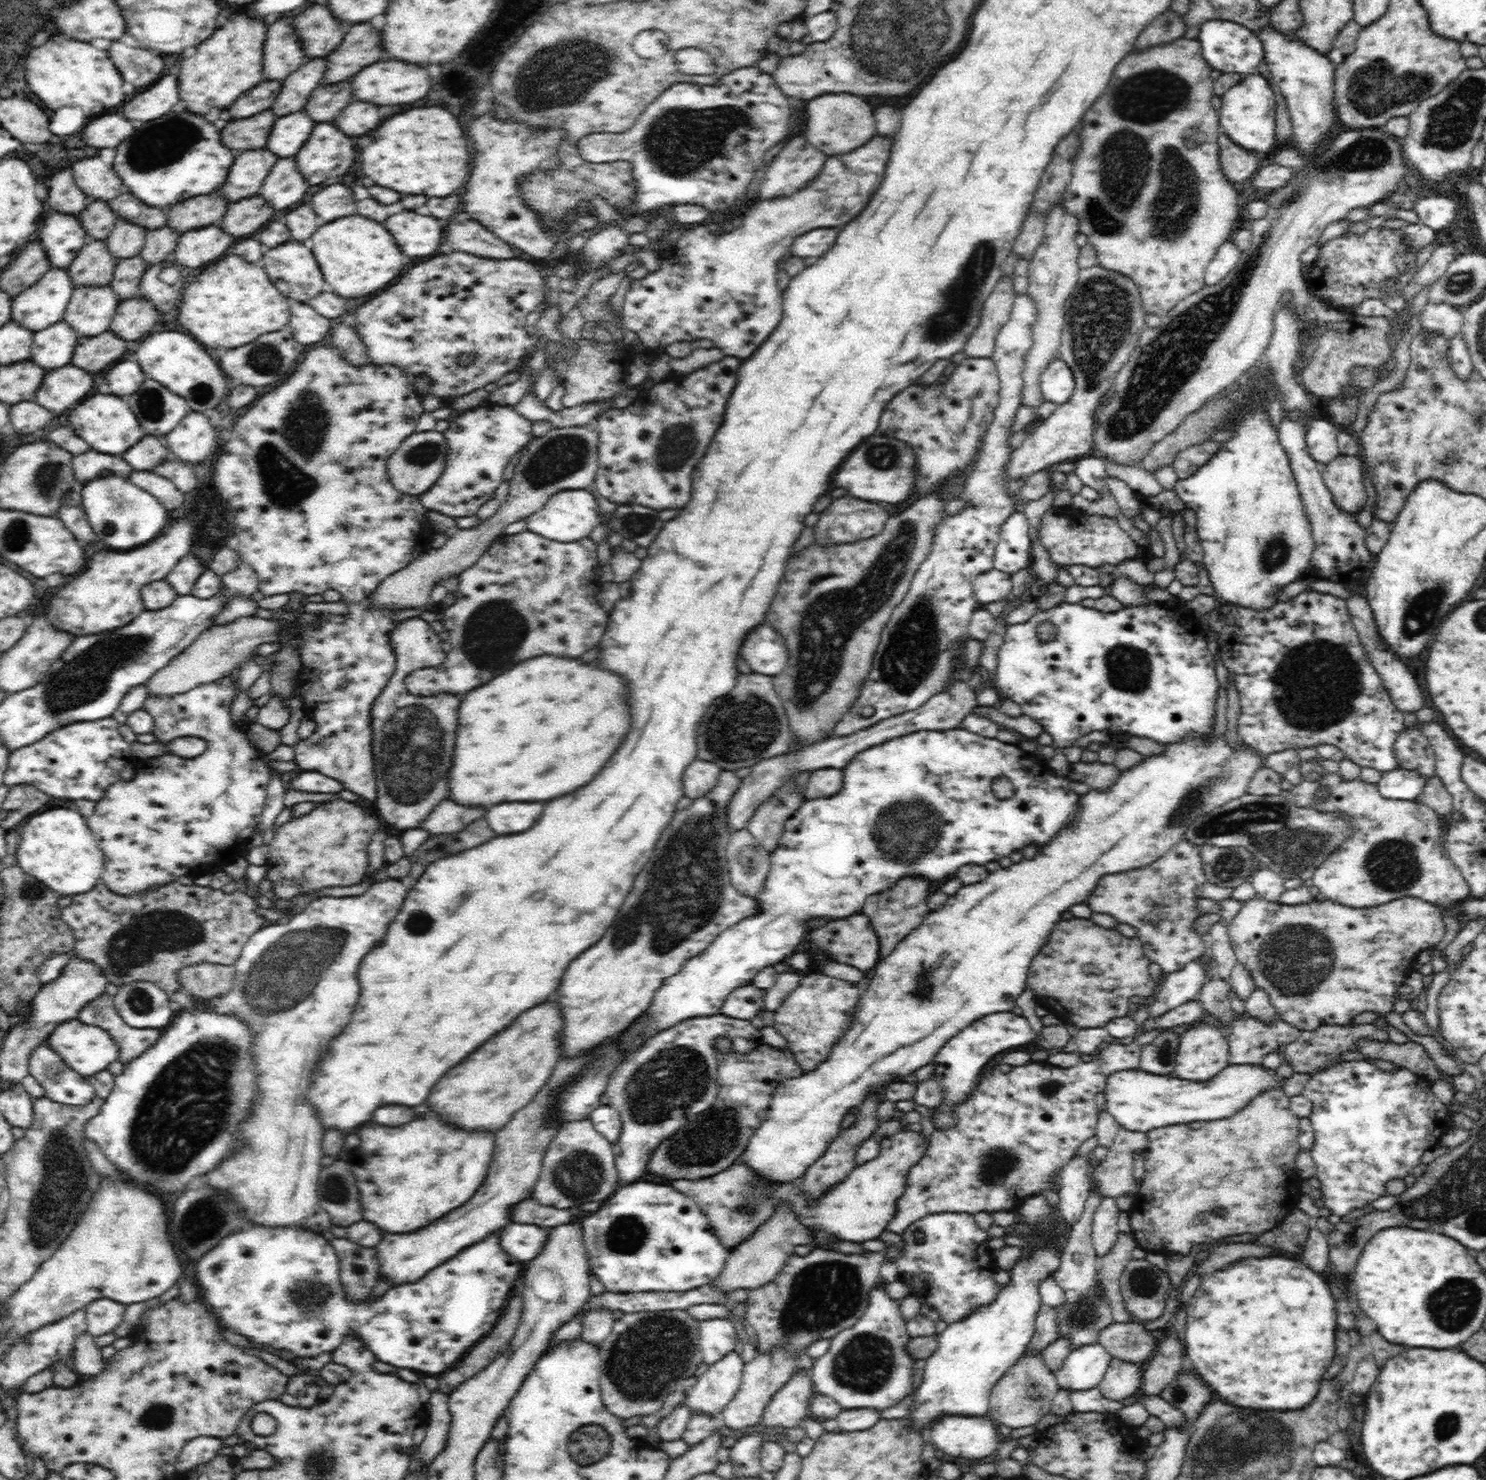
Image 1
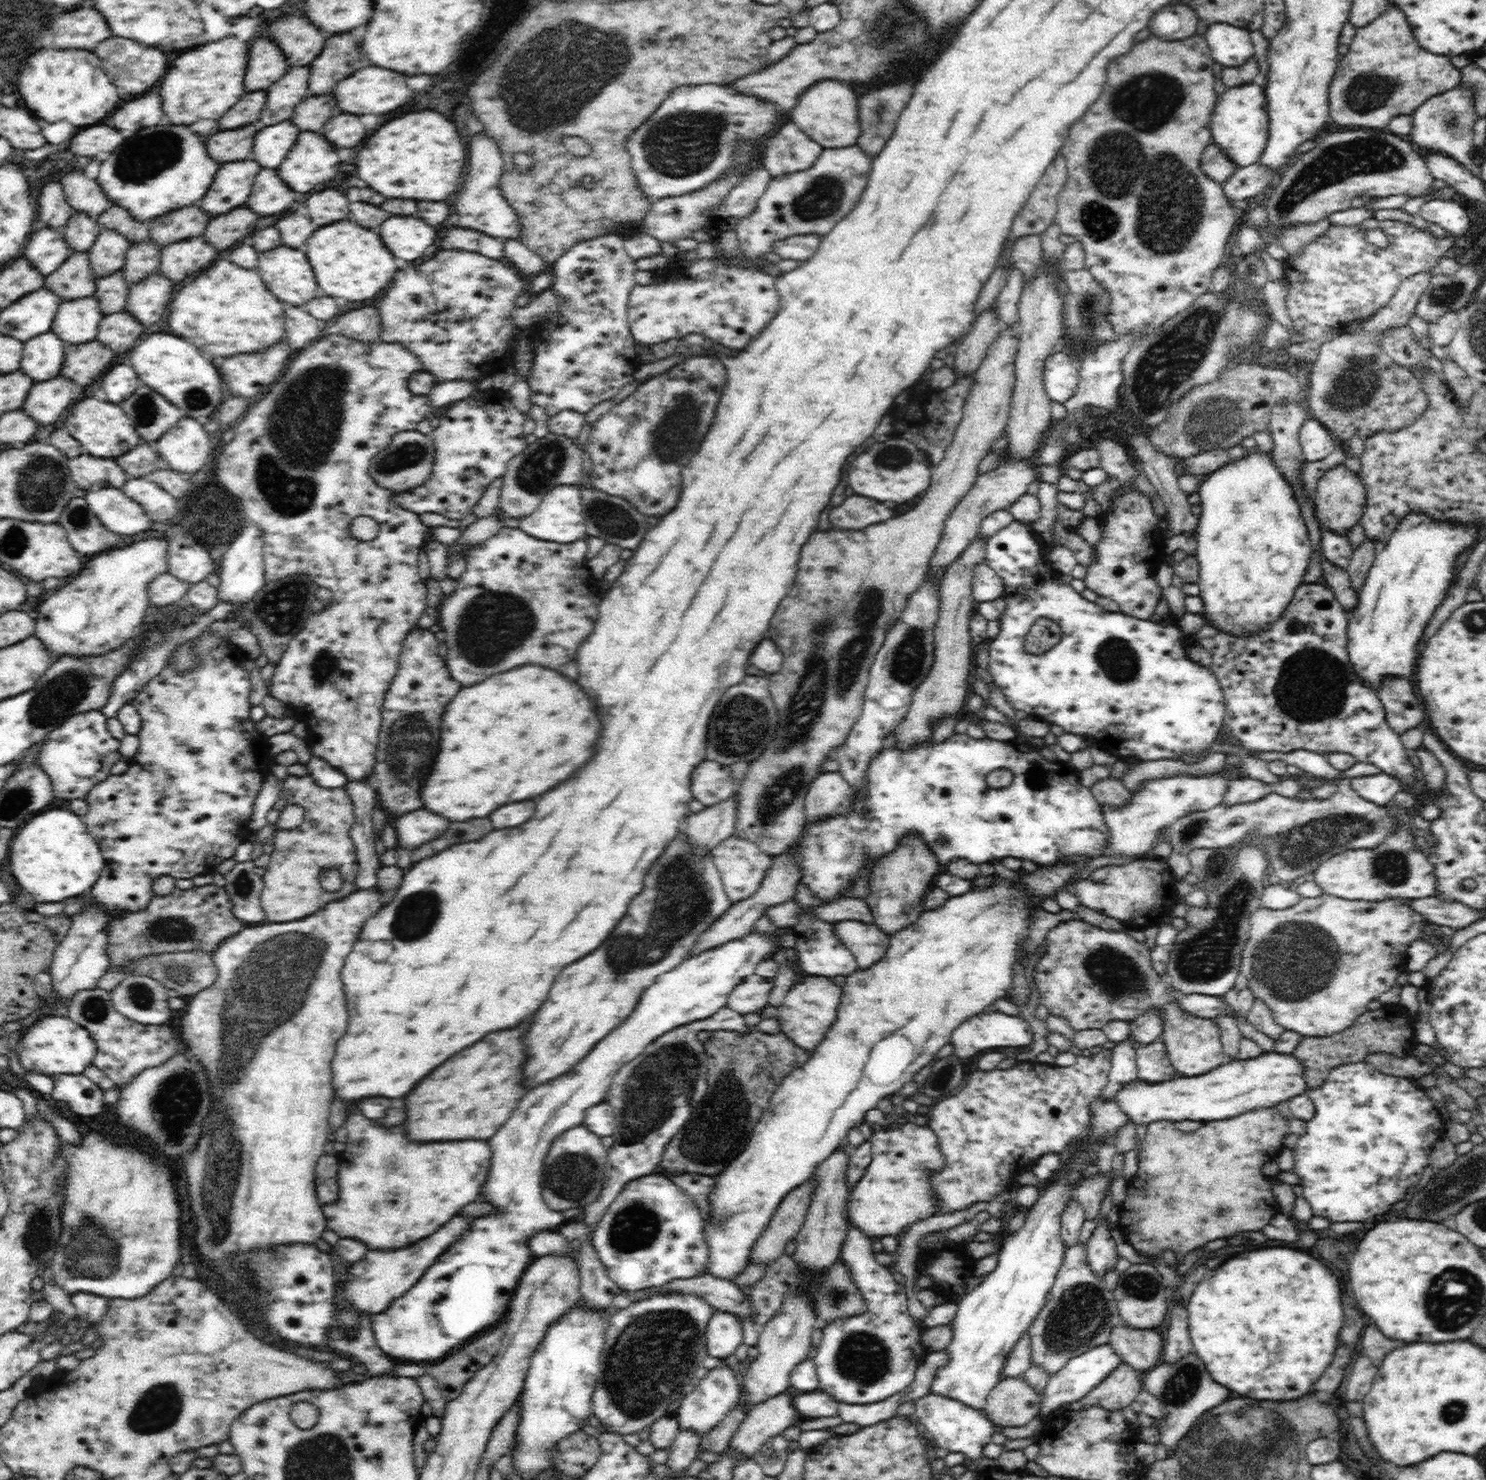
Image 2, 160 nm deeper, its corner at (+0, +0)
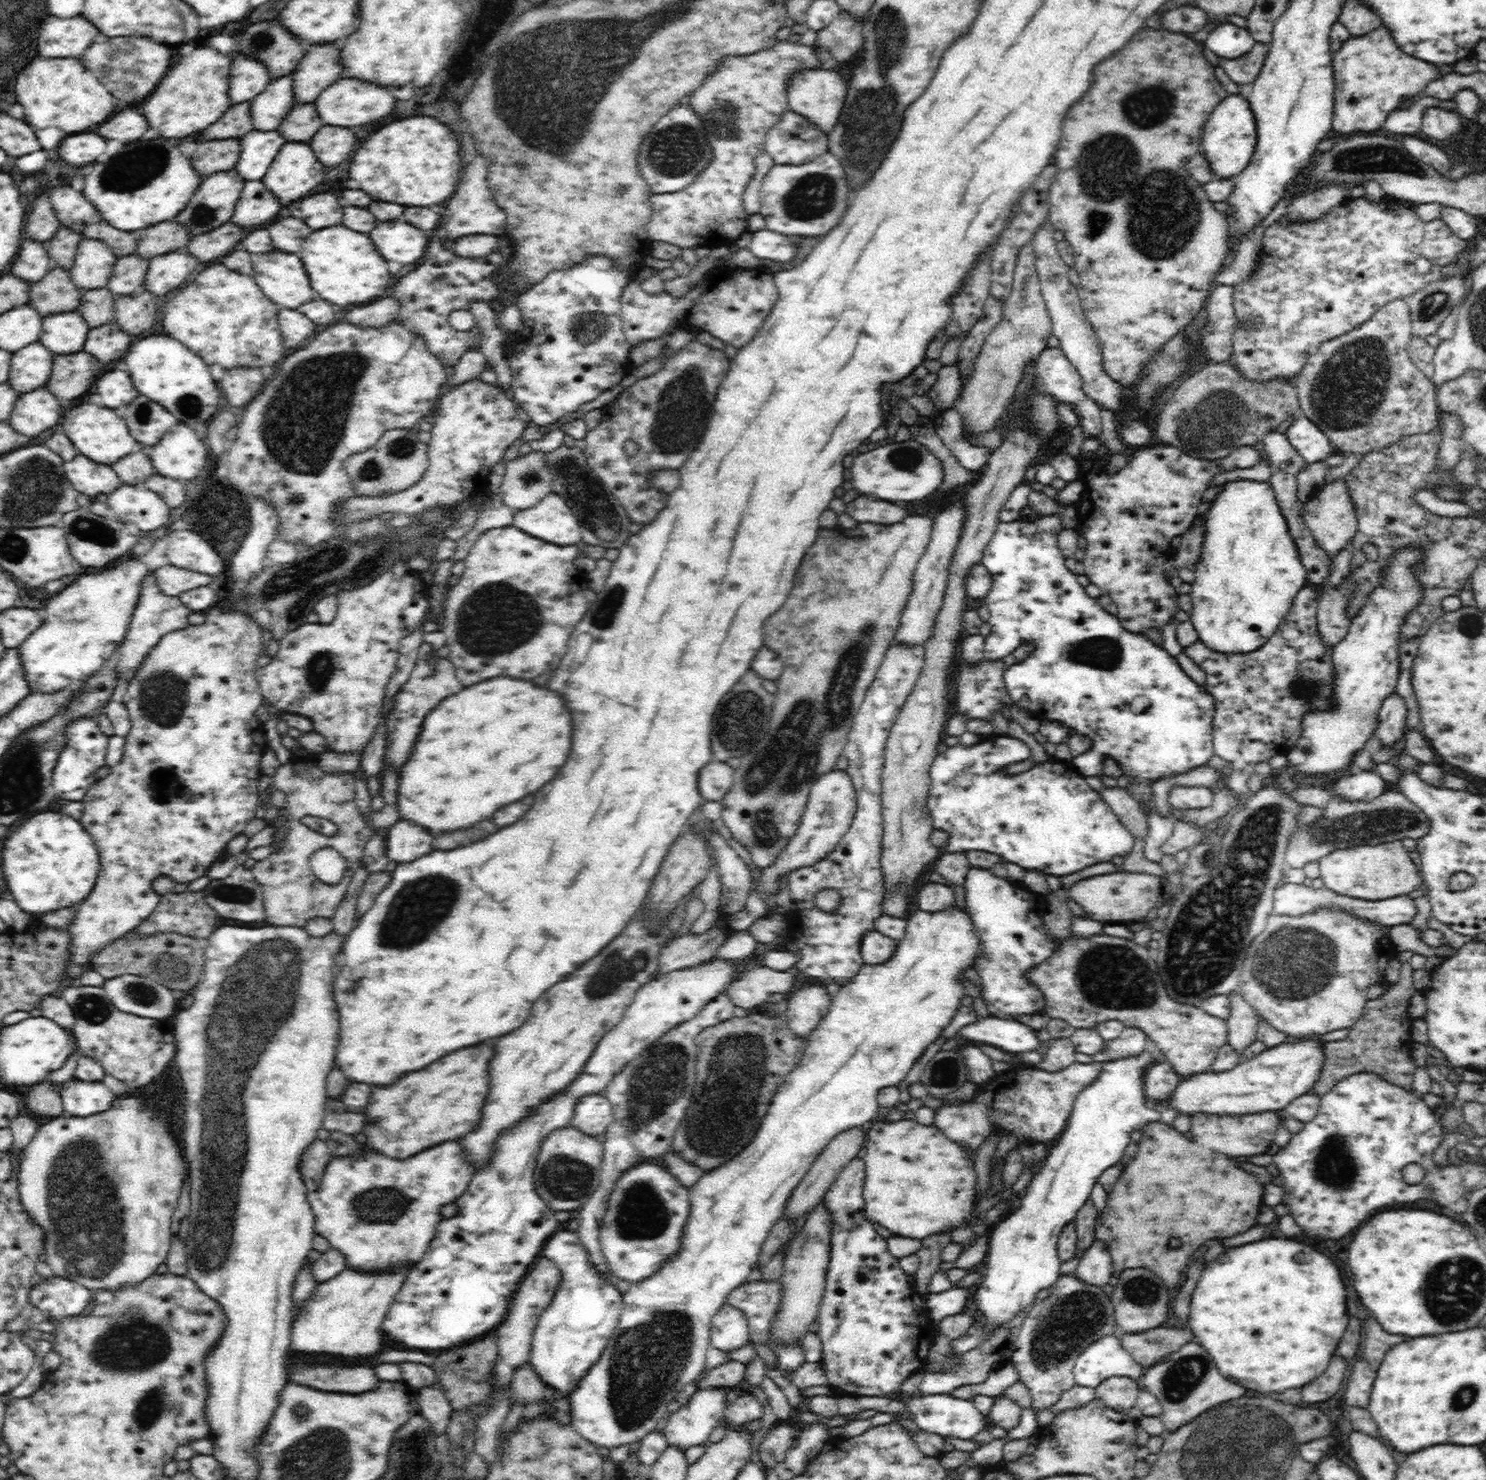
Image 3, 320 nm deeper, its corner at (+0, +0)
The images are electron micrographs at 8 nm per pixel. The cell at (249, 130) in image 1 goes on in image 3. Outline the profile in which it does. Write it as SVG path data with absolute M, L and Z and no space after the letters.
M226 138L200 143L189 161L203 178L235 168L241 151L239 140L240 138Z

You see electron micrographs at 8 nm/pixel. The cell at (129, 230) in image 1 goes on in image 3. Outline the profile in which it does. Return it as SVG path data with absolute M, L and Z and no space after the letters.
M82 239L70 270L71 281L82 291L104 288L117 260L103 240Z

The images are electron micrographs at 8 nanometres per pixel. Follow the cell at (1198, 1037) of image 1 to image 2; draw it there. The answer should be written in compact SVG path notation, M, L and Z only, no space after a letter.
M1080 918L1070 919L1068 921L1063 921L1057 924L1055 927L1051 928L1044 941L1044 947L1046 947L1046 954L1040 958L1041 960L1036 964L1034 968L1034 984L1036 988L1038 988L1039 992L1039 1002L1042 1006L1046 1006L1049 1010L1050 1015L1061 1016L1070 1022L1070 1026L1074 1028L1074 1030L1080 1029L1100 1029L1107 1022L1110 1021L1126 1021L1129 1022L1132 1018L1140 1016L1140 1014L1144 1014L1144 1012L1148 1012L1148 1010L1159 1010L1161 1012L1162 1017L1162 1038L1163 1043L1165 1044L1165 1049L1172 1063L1172 1066L1176 1069L1178 1076L1200 1076L1200 1074L1206 1074L1208 1071L1215 1069L1217 1066L1229 1063L1234 1058L1230 1058L1223 1053L1223 1044L1221 1041L1221 1030L1220 1027L1216 1024L1214 1019L1209 1018L1200 1018L1194 1015L1190 1015L1190 1013L1186 1013L1180 1005L1178 1005L1177 1000L1177 992L1169 986L1168 981L1160 974L1157 974L1152 967L1152 962L1150 958L1150 952L1146 949L1144 943L1135 940L1133 936L1128 935L1126 930L1121 931L1110 931L1100 929L1099 927L1095 927L1090 923L1082 921Z

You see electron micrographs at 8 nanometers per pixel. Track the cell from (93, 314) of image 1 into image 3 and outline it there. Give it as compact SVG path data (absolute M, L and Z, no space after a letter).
M77 310L50 314L43 318L41 327L38 341L56 355L82 351L91 329Z

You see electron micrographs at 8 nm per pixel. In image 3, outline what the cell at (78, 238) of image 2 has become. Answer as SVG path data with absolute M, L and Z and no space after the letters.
M61 226L55 236L44 244L53 267L66 268L66 271L70 271L82 239L86 239L83 233L76 233Z

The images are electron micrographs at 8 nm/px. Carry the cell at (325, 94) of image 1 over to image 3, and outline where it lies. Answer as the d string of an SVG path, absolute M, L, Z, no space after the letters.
M308 102L295 104L283 118L277 131L286 143L309 142L322 125L315 103Z

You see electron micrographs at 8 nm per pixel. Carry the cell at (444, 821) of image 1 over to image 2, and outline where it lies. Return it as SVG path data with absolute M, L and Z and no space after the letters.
M426 810L407 812L396 820L397 844L412 851L446 832L446 826L450 826L450 822L432 812Z

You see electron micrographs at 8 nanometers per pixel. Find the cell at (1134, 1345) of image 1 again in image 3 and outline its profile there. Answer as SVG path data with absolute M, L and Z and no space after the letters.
M1158 1327L1120 1336L1120 1344L1143 1368L1151 1367L1193 1340L1189 1328Z

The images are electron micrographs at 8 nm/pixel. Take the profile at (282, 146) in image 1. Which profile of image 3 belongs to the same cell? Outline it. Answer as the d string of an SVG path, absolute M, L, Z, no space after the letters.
M254 129L239 141L241 151L235 169L246 181L261 180L282 145L286 143L277 130L262 132Z

